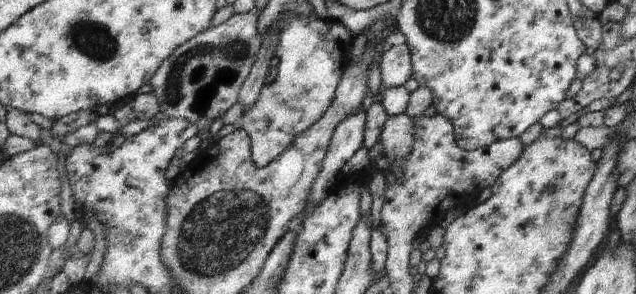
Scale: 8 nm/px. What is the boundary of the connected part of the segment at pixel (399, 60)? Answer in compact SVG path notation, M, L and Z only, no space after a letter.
M407 43L389 48L382 54L380 69L386 87L402 87L414 75L412 54Z

